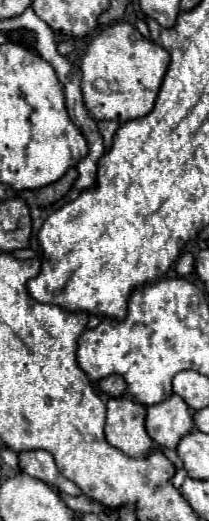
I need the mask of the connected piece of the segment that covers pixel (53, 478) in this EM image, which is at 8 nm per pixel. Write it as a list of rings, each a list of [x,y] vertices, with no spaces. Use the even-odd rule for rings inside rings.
[[[26,451],[26,453],[20,453],[18,457],[20,457],[20,467],[24,473],[28,473],[36,479],[42,479],[50,485],[56,485],[60,491],[64,491],[68,495],[80,495],[82,493],[70,479],[66,479],[58,471],[54,457],[48,451]]]

